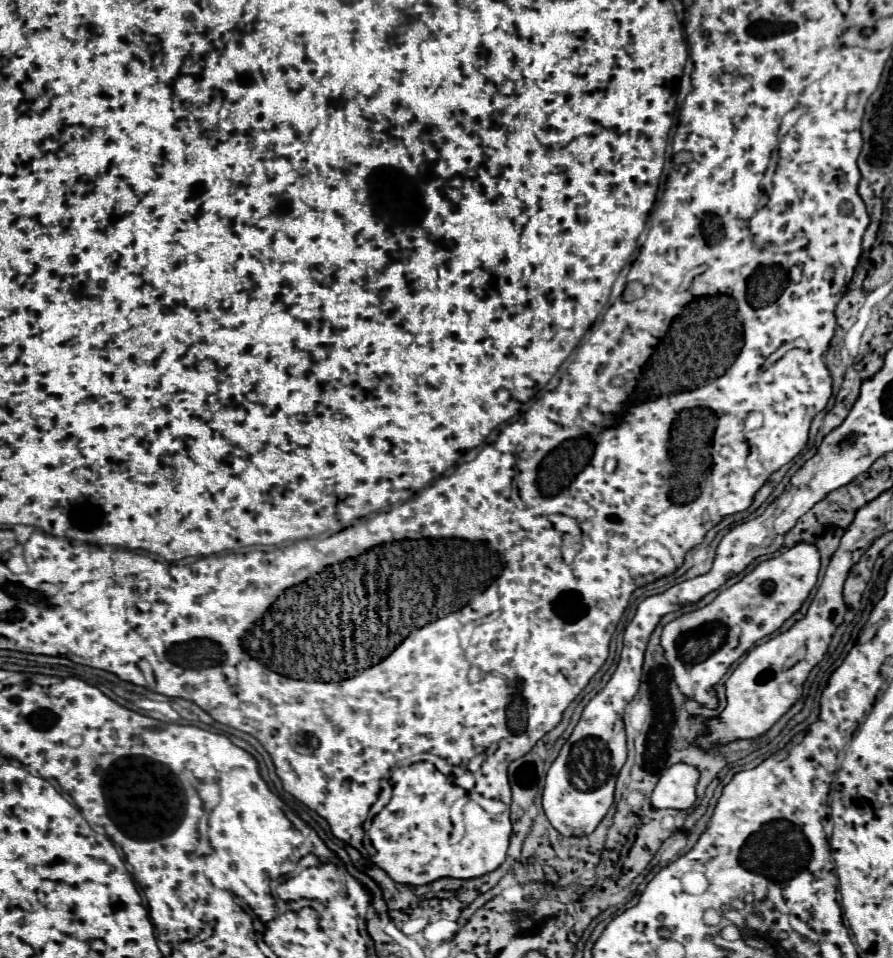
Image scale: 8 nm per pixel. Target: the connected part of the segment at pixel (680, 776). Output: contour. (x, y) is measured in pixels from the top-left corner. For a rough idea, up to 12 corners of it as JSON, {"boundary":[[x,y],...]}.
{"boundary":[[670,766],[652,794],[654,808],[686,810],[700,772]]}

